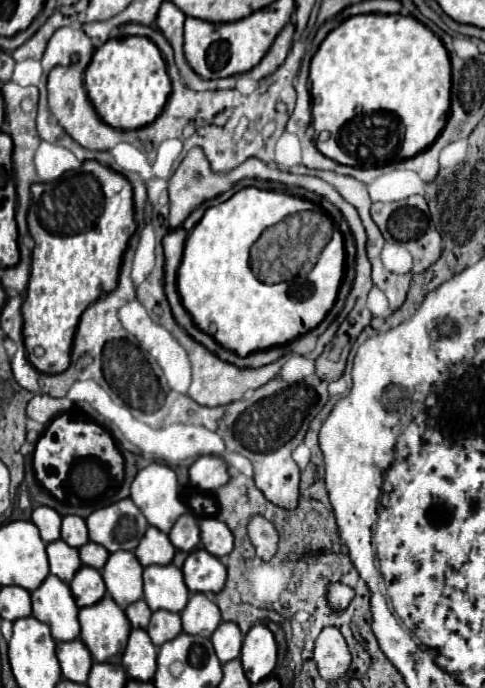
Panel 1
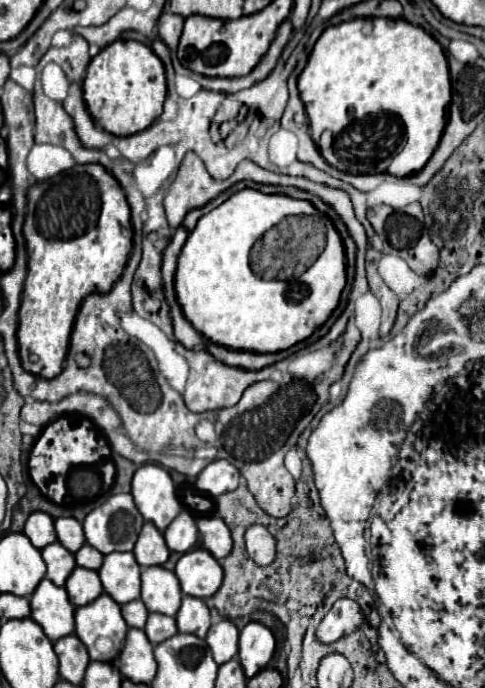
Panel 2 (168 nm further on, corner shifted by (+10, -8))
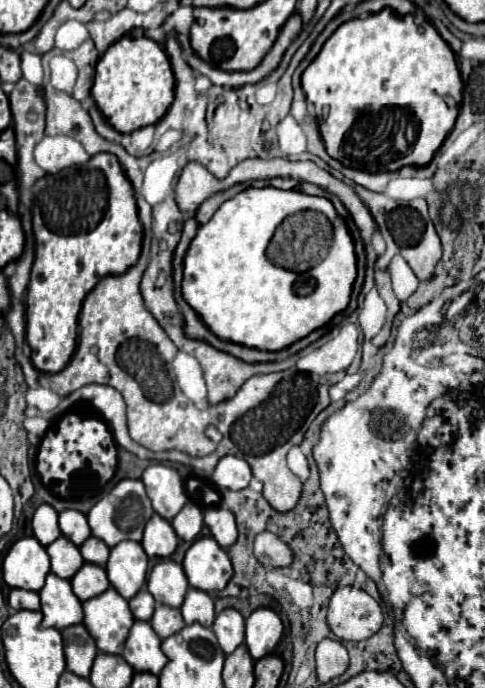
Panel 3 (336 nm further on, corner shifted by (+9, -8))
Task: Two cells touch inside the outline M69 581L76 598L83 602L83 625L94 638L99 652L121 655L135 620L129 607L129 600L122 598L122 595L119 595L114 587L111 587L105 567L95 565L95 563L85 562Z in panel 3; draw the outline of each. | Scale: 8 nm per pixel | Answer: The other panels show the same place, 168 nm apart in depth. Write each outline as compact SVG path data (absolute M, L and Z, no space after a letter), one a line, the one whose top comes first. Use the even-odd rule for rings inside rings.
M85 562L72 579L69 580L76 598L80 601L88 601L96 595L101 595L111 587L107 579L106 569L95 563Z
M110 587L101 595L83 601L83 614L83 625L94 638L99 652L121 655L135 620L129 600Z

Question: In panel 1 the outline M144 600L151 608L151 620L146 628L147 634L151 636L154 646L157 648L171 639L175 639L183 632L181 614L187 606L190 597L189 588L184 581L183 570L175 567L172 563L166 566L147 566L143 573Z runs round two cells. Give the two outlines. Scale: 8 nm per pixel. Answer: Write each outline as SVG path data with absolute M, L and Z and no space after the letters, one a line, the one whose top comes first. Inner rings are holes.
M172 563L166 566L147 566L143 573L144 600L151 608L180 614L187 606L189 588L183 570Z
M157 610L152 612L151 620L146 628L157 648L183 632L181 614L171 611Z

